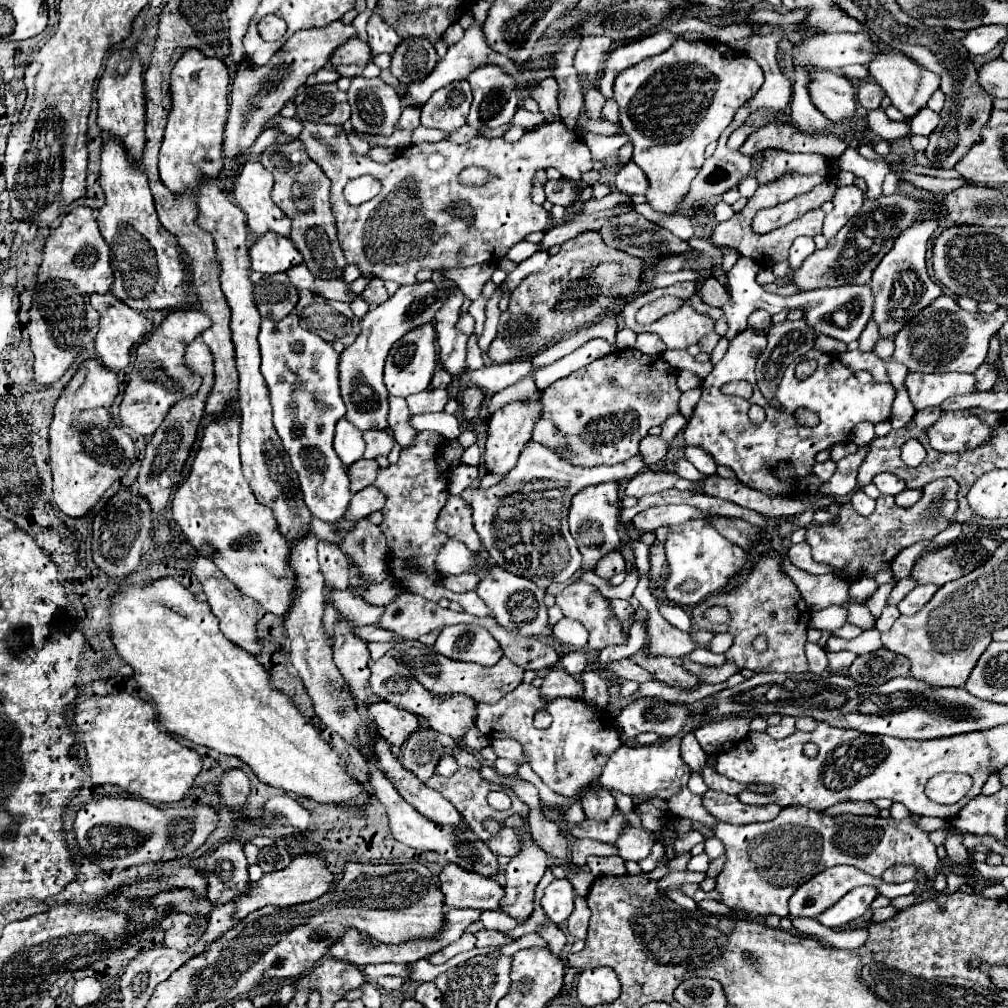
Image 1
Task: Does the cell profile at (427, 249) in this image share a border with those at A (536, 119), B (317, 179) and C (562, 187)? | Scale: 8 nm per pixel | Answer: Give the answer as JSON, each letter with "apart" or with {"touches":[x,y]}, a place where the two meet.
{"A":{"touches":[537,128]},"B":{"touches":[329,197]},"C":{"touches":[570,180]}}

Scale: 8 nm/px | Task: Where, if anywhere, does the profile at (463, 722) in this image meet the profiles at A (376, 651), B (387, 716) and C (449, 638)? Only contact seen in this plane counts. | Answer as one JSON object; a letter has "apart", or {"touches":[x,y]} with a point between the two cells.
{"A":{"touches":[377,658]},"B":{"touches":[400,708]},"C":"apart"}

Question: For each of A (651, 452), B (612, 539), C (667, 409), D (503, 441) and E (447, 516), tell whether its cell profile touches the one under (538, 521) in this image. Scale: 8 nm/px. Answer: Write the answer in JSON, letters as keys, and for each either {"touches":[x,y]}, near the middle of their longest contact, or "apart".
{"A":{"touches":[642,459]},"B":{"touches":[569,510]},"C":{"touches":[592,466]},"D":{"touches":[518,457]},"E":{"touches":[474,527]}}

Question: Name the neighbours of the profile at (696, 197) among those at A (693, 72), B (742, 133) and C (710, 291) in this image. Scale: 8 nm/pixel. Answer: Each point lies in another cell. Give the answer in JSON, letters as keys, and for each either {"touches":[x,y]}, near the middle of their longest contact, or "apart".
{"A":{"touches":[689,186]},"B":{"touches":[730,135]},"C":"apart"}

